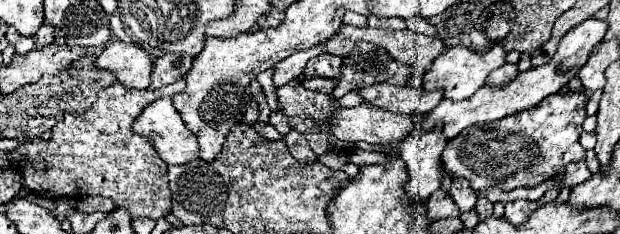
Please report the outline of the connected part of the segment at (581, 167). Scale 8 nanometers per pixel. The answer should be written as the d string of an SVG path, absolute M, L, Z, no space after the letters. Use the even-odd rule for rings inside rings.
M571 163L571 165L565 167L565 171L561 171L561 175L563 175L563 183L559 187L563 189L567 185L575 187L579 183L585 183L591 177L591 171L587 169L585 163Z

